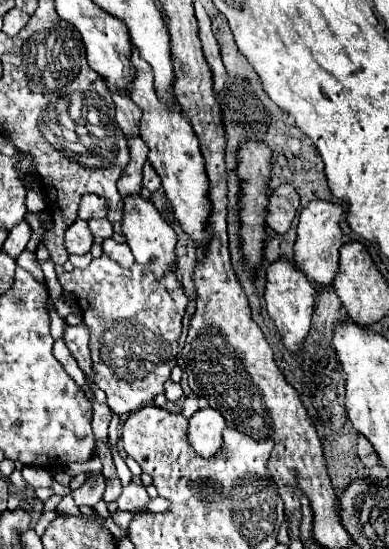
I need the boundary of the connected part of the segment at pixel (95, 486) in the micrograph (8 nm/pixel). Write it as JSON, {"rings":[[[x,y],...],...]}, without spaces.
{"rings":[[[97,471],[79,489],[73,491],[73,501],[77,507],[93,507],[103,499],[103,491],[105,491],[105,477],[101,471]]]}

